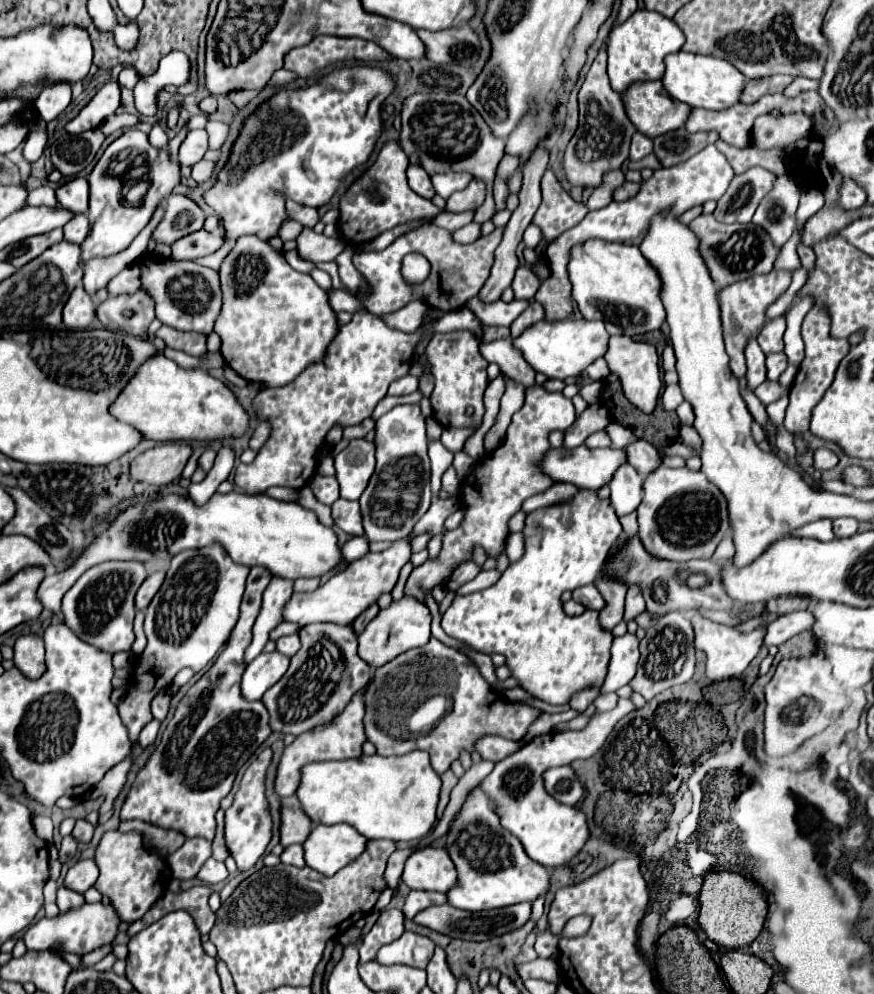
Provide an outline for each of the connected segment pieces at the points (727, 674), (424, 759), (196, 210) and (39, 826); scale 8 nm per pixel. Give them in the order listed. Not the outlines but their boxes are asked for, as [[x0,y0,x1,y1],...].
[[692,615,764,681],[296,751,440,841],[154,195,204,245],[34,815,54,843]]

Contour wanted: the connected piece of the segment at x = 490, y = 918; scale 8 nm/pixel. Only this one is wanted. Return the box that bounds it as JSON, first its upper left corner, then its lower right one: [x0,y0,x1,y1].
[414,903,532,941]

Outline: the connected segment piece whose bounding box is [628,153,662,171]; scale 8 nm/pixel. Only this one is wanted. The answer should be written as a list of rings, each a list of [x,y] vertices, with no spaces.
[[[650,153],[648,157],[644,157],[644,159],[636,161],[636,163],[630,163],[628,167],[632,167],[634,171],[640,171],[640,169],[644,169],[644,167],[648,167],[648,169],[656,169],[656,167],[662,167],[662,165],[660,165],[660,161],[656,161],[656,155]]]

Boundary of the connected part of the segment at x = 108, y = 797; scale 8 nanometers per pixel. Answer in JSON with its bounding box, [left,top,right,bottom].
[90,753,132,815]

